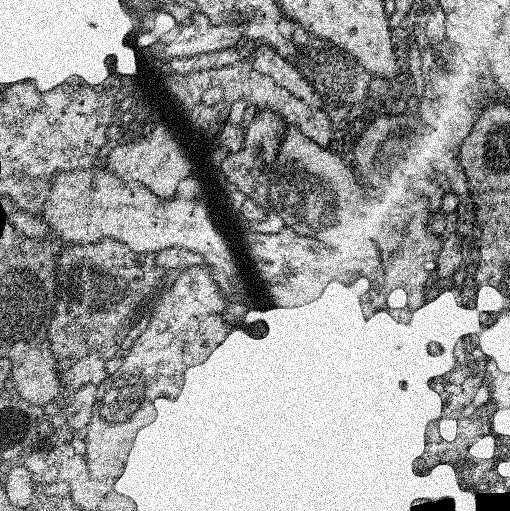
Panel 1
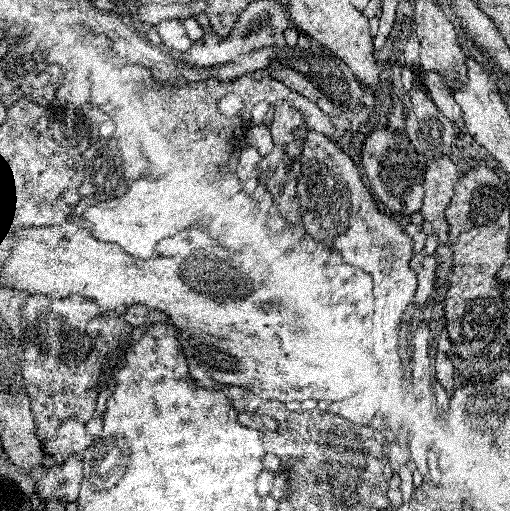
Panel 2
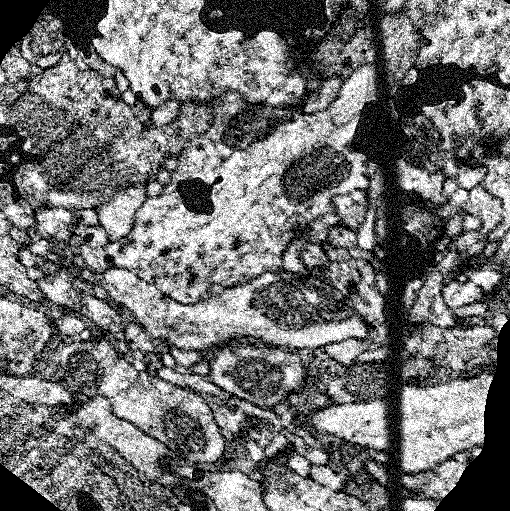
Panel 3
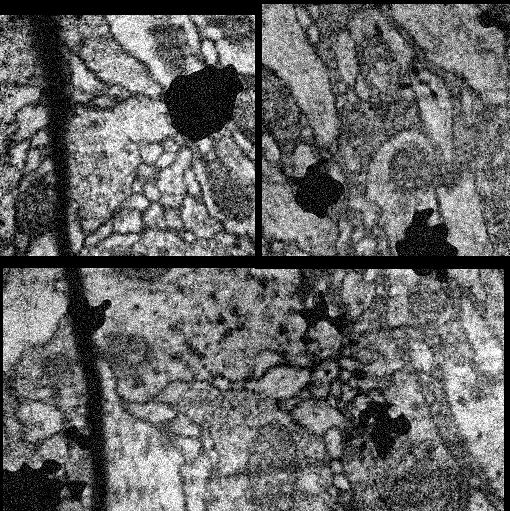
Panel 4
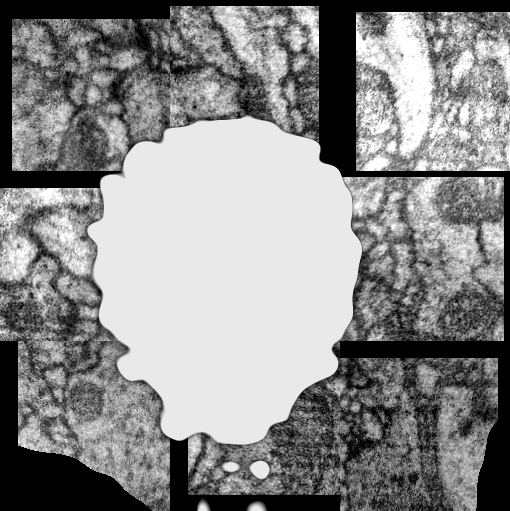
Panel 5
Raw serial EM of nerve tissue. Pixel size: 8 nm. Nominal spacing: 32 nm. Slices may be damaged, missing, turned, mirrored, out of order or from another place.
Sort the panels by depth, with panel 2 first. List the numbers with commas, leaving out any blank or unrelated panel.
2, 1, 3, 5, 4

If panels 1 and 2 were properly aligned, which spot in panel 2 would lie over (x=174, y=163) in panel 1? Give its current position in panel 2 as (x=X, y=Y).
(x=151, y=225)

